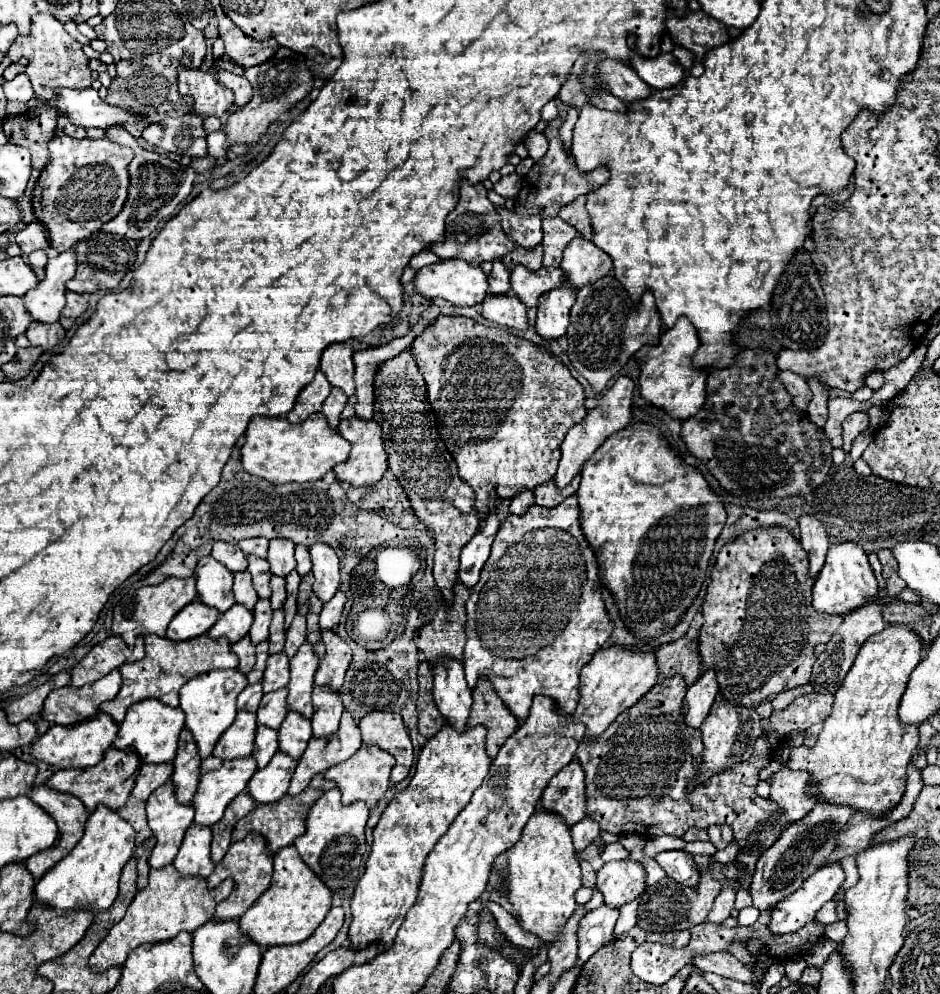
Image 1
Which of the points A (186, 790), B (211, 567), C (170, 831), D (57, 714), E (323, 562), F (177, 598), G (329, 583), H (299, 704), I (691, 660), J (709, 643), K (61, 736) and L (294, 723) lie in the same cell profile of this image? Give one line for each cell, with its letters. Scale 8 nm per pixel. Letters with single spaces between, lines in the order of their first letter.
A
B
C
D
E G
F
H
I
J
K
L

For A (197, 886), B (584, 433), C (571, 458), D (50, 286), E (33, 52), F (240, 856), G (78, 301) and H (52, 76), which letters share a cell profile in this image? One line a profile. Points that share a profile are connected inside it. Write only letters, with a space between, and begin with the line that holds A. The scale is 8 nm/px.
A
B C
D
E H
F
G

